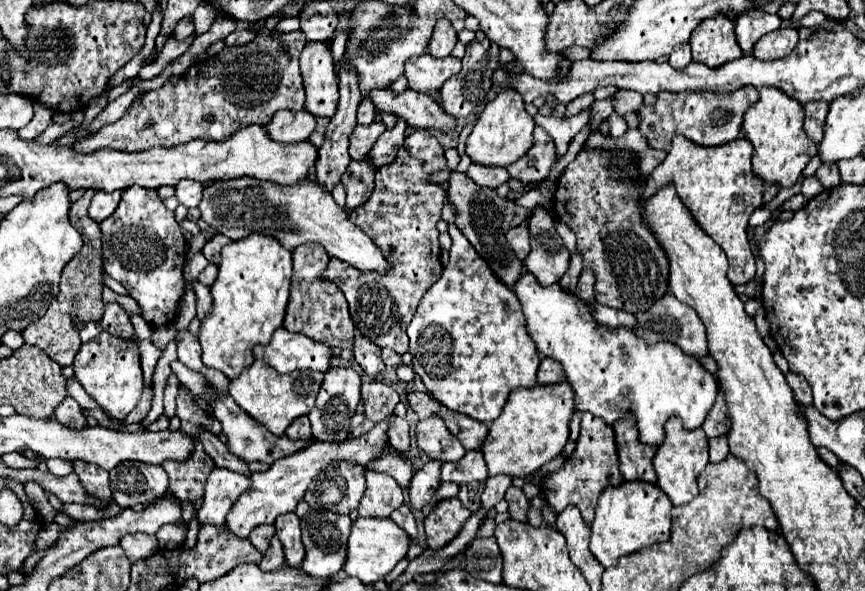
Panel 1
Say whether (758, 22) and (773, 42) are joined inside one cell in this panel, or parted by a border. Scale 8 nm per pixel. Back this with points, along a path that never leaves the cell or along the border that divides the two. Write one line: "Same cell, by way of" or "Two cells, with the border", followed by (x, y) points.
Two cells, with the border (752, 54), (755, 44), (763, 36), (765, 36), (765, 34), (777, 31), (780, 27), (782, 27), (783, 24), (785, 24)

